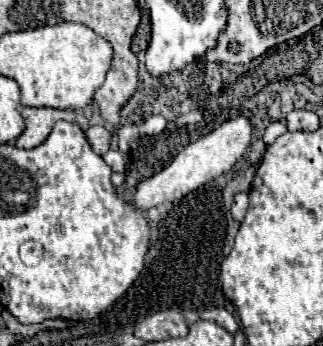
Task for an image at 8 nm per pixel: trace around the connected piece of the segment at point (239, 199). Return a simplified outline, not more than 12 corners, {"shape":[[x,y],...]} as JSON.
{"shape":[[239,192],[231,206],[233,220],[241,222],[247,212],[247,192]]}

